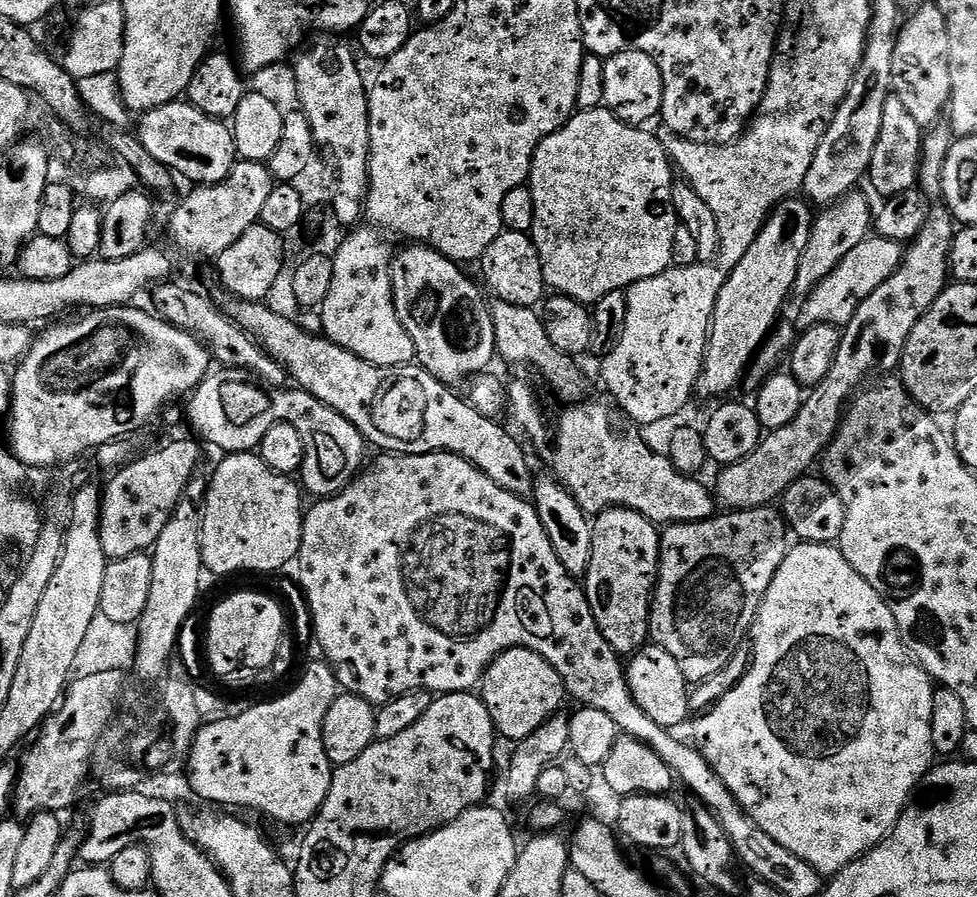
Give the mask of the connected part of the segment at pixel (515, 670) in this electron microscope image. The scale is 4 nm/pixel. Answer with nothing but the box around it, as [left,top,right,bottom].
[478,648,566,742]

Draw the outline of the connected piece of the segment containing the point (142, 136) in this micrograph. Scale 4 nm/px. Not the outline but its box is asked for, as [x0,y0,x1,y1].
[139,102,238,186]

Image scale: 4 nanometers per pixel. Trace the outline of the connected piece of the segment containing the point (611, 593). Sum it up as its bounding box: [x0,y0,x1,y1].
[582,508,661,658]

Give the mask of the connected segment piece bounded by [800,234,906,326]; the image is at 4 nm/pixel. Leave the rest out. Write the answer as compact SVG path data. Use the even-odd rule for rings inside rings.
M869 234L838 262L832 273L817 282L812 292L803 297L804 305L800 308L800 316L805 320L803 323L808 326L813 324L845 326L850 323L859 304L866 301L874 290L882 286L898 270L903 262L905 249L905 245L899 240Z

